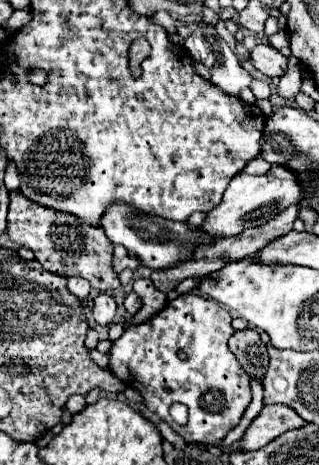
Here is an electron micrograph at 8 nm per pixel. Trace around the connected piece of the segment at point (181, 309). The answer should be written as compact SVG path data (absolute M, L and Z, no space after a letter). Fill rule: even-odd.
M180 295L180 297L172 299L160 313L156 313L154 317L144 321L142 325L128 327L124 331L124 335L112 343L112 349L108 355L110 357L108 369L122 383L136 389L142 395L144 405L150 411L158 413L182 439L186 439L188 443L192 443L192 441L216 443L216 441L222 441L226 437L226 433L240 423L240 417L252 399L250 379L244 373L244 369L240 367L240 363L236 363L236 357L228 351L228 339L232 337L232 333L234 333L232 313L228 309L220 307L220 303L216 303L212 299L204 299L200 295ZM180 351L184 351L188 355L186 361L182 361L178 357ZM172 403L184 403L188 407L188 425L182 427L182 425L174 423L174 419L168 413Z

